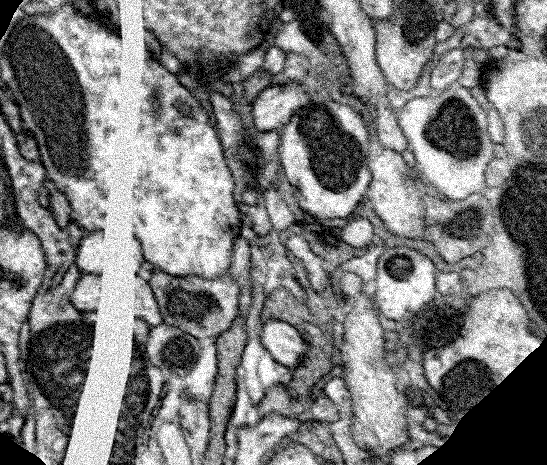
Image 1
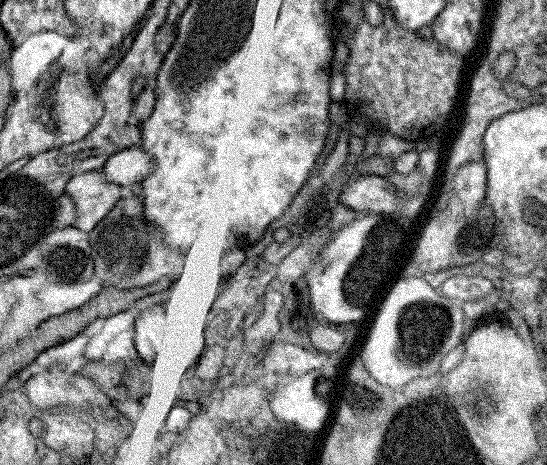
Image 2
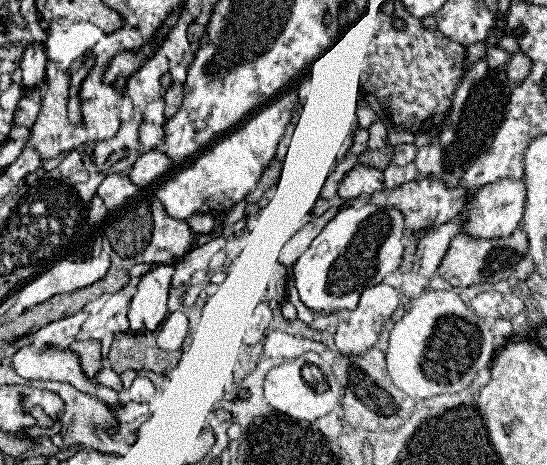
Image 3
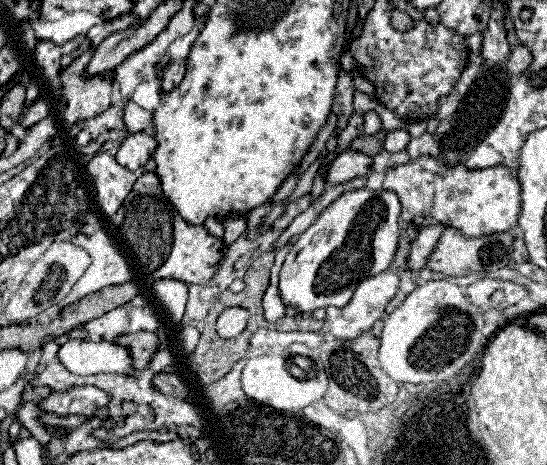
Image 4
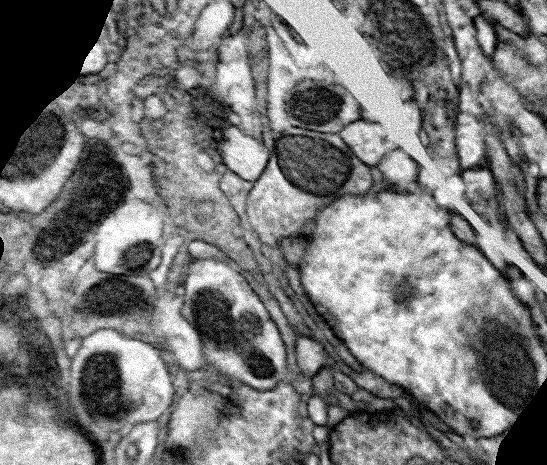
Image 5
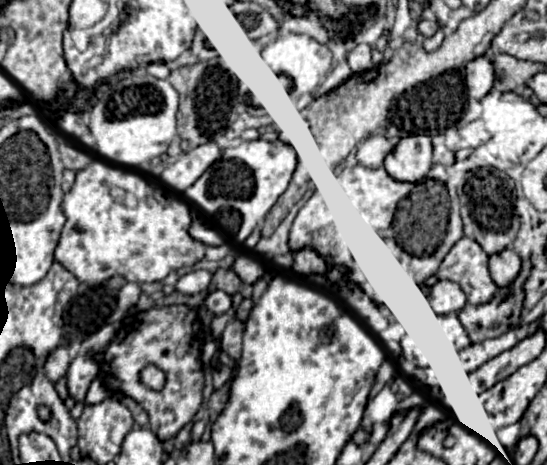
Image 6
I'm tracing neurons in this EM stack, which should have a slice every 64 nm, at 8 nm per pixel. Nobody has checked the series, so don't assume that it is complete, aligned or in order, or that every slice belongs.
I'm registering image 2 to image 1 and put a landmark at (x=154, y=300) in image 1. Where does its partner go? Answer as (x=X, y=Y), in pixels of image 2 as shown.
(x=106, y=213)

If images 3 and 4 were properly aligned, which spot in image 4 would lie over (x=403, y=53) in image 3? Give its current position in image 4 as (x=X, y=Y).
(x=402, y=47)

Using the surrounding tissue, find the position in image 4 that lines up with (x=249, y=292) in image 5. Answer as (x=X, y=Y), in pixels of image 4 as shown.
(x=298, y=247)

